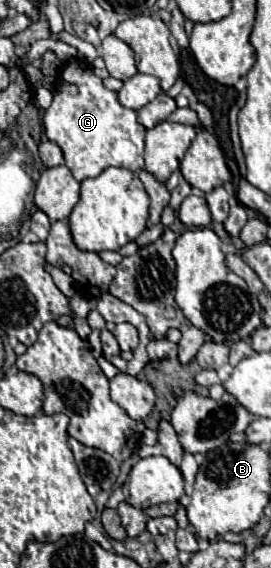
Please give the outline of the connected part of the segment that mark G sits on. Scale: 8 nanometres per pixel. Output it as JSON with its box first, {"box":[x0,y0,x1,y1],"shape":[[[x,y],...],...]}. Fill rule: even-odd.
{"box":[43,61,145,181],"shape":[[[71,61],[57,75],[53,89],[53,103],[43,115],[43,129],[49,141],[57,143],[63,151],[65,165],[73,173],[77,181],[97,177],[107,167],[123,167],[129,171],[137,171],[143,167],[143,137],[145,127],[137,123],[137,115],[133,109],[125,109],[117,101],[117,93],[103,87],[101,79],[91,71],[91,67],[83,61]]]}

